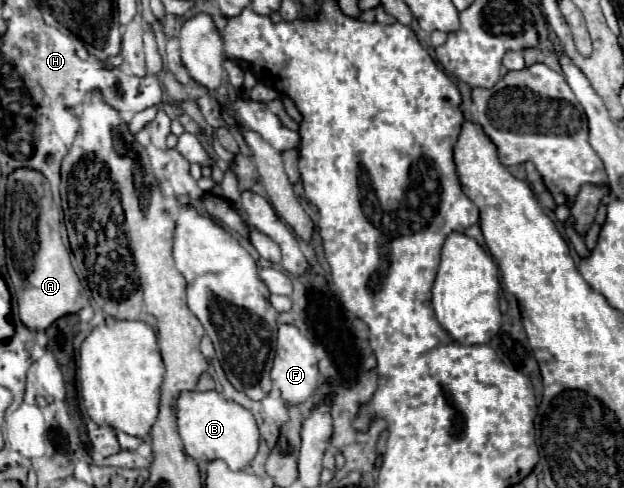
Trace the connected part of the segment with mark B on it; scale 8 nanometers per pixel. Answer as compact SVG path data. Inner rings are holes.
M216 390L210 392L180 392L178 398L178 434L184 450L196 462L224 460L232 470L244 470L258 450L258 426L254 416L240 404L222 398Z

